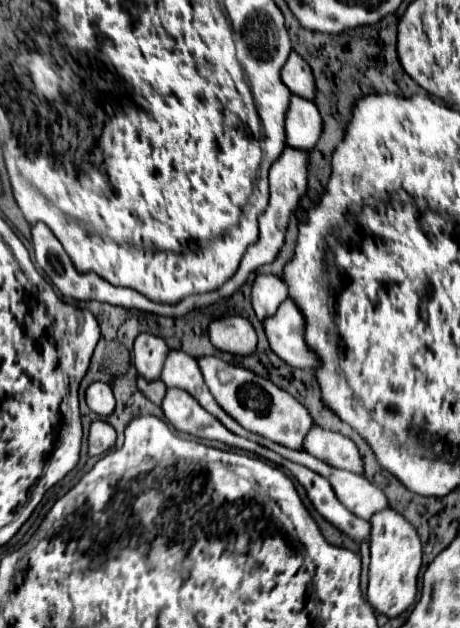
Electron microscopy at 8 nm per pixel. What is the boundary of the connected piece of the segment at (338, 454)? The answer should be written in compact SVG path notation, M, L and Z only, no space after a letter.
M314 426L304 438L304 450L334 468L362 474L362 460L356 444L338 432Z

